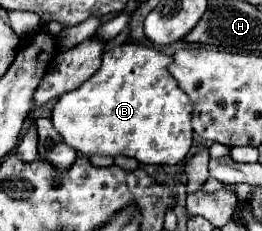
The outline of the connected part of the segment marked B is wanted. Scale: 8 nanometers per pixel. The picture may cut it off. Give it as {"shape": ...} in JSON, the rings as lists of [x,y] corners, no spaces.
{"shape":[[[123,44],[105,52],[99,70],[75,90],[57,98],[51,122],[81,156],[131,156],[141,164],[179,164],[193,142],[189,96],[167,72],[171,56],[143,46]]]}

